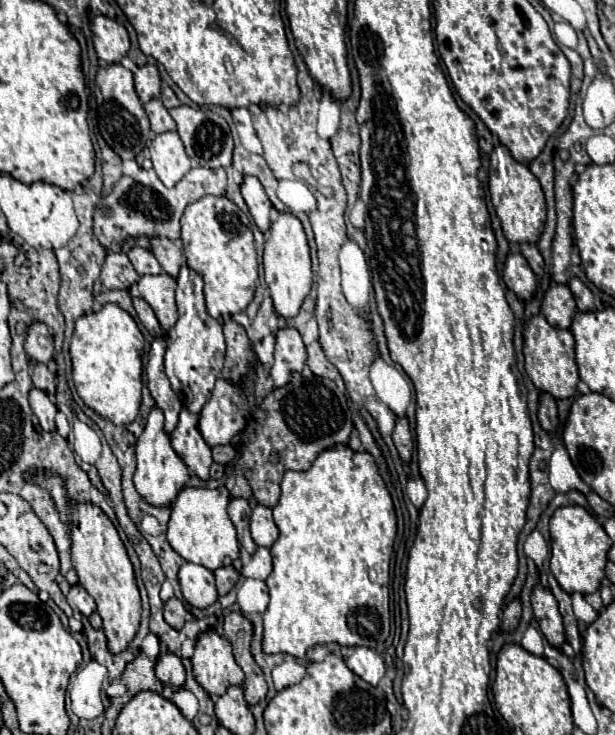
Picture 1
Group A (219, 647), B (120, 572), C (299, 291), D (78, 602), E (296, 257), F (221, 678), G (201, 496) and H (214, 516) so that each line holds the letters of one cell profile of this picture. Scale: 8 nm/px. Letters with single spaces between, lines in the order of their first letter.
A F
B
C E
D
G H

